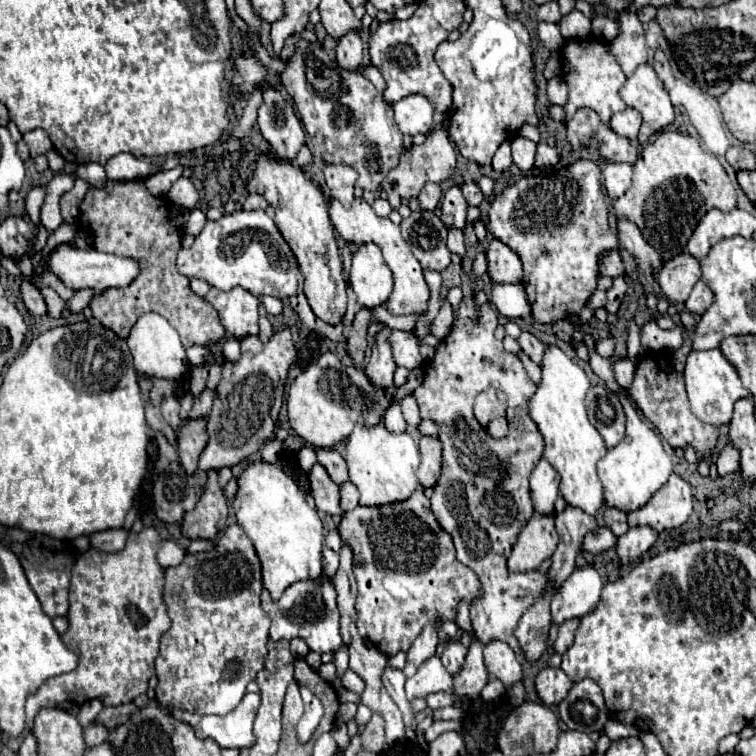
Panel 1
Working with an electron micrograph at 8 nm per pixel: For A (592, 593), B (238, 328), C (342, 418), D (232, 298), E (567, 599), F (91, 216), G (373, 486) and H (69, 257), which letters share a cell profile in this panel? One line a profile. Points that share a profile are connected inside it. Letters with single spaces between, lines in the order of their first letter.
A E
B D
C
F
G
H

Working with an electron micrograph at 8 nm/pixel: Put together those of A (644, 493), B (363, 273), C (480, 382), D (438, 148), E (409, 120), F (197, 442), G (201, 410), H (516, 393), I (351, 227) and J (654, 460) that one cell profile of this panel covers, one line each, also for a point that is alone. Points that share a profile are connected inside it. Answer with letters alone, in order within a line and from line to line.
A J
B
C H
D
E
F
G
I

